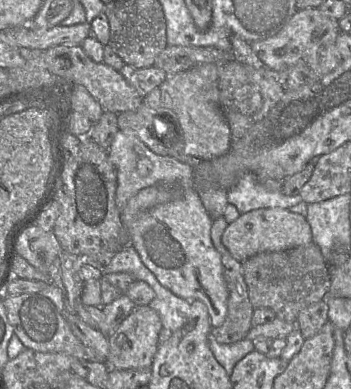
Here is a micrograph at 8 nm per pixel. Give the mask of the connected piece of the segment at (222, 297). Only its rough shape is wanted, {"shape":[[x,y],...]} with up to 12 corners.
{"shape":[[131,129],[107,150],[120,211],[140,190],[174,199],[138,215],[129,243],[213,328],[229,291],[194,168]]}

